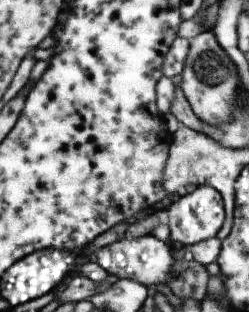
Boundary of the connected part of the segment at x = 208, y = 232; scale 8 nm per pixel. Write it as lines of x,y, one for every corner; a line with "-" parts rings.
200,185
196,190
169,205
165,213
170,229
169,238
190,248
193,244
214,238
222,228
224,224
223,196
212,186

